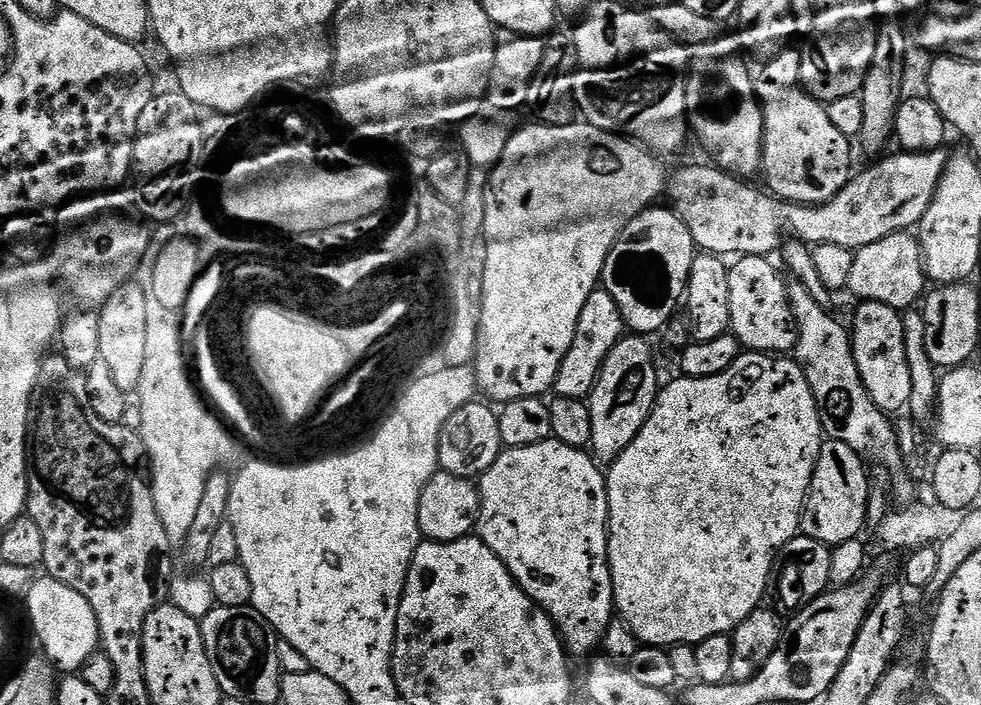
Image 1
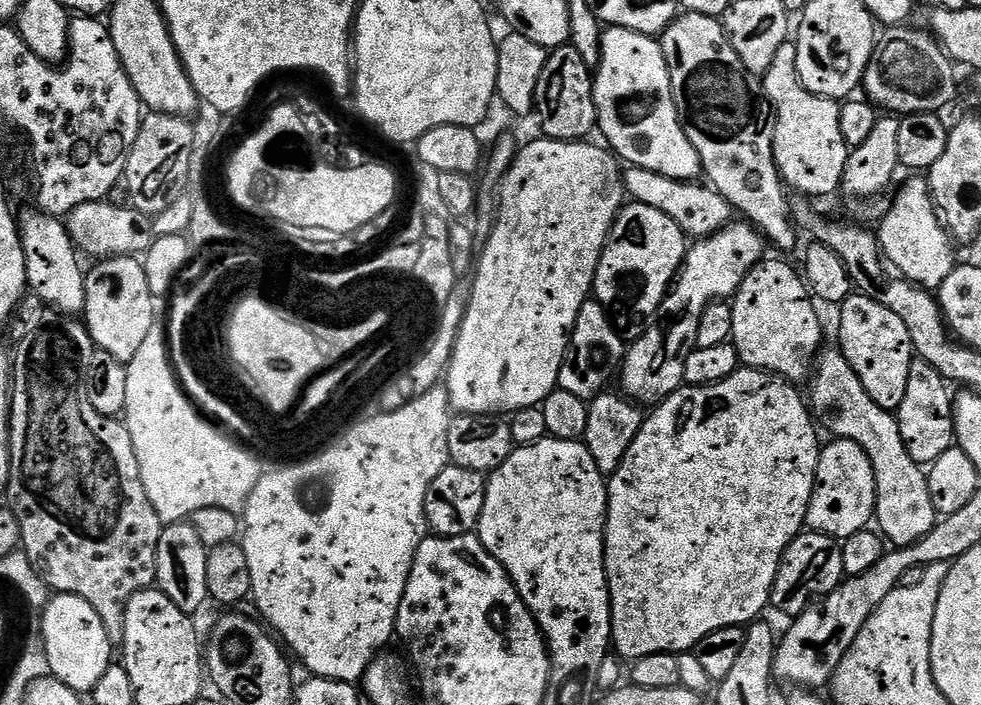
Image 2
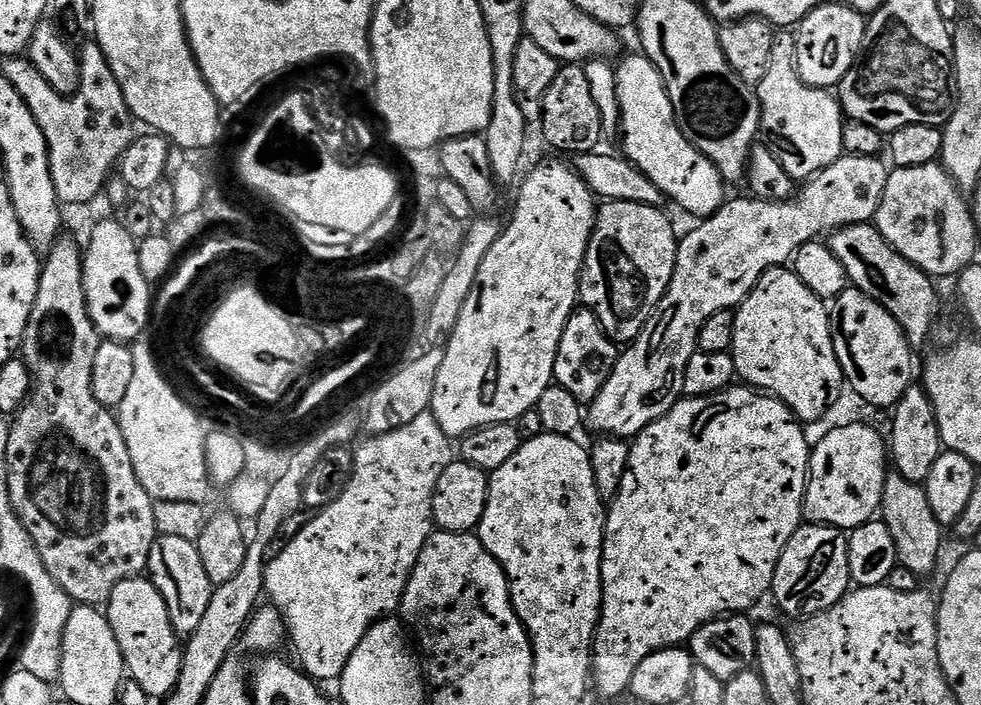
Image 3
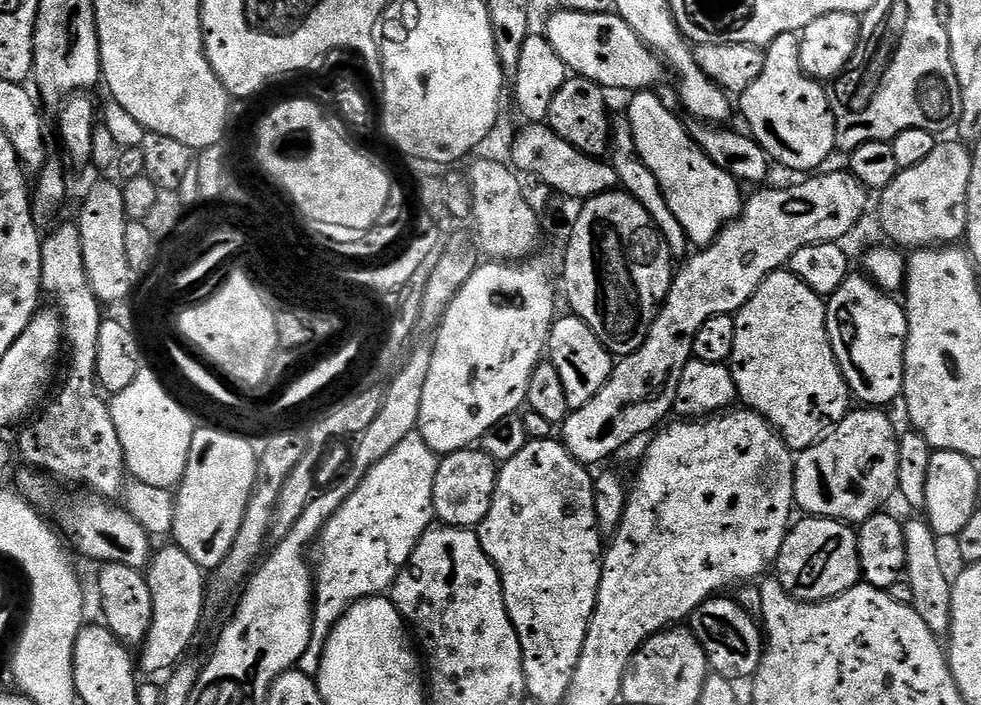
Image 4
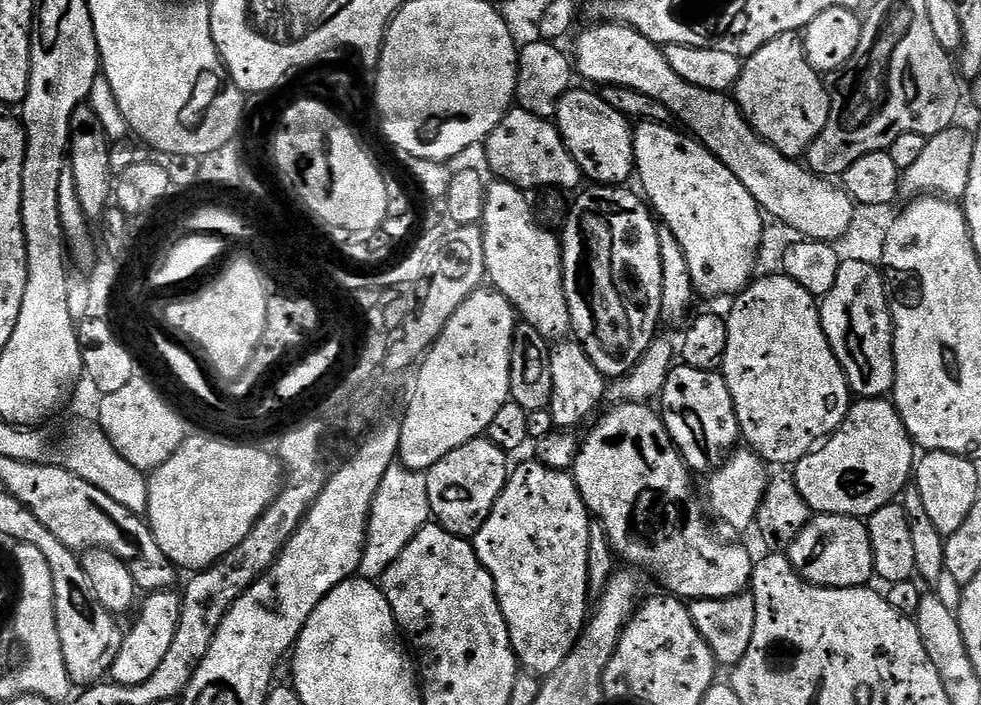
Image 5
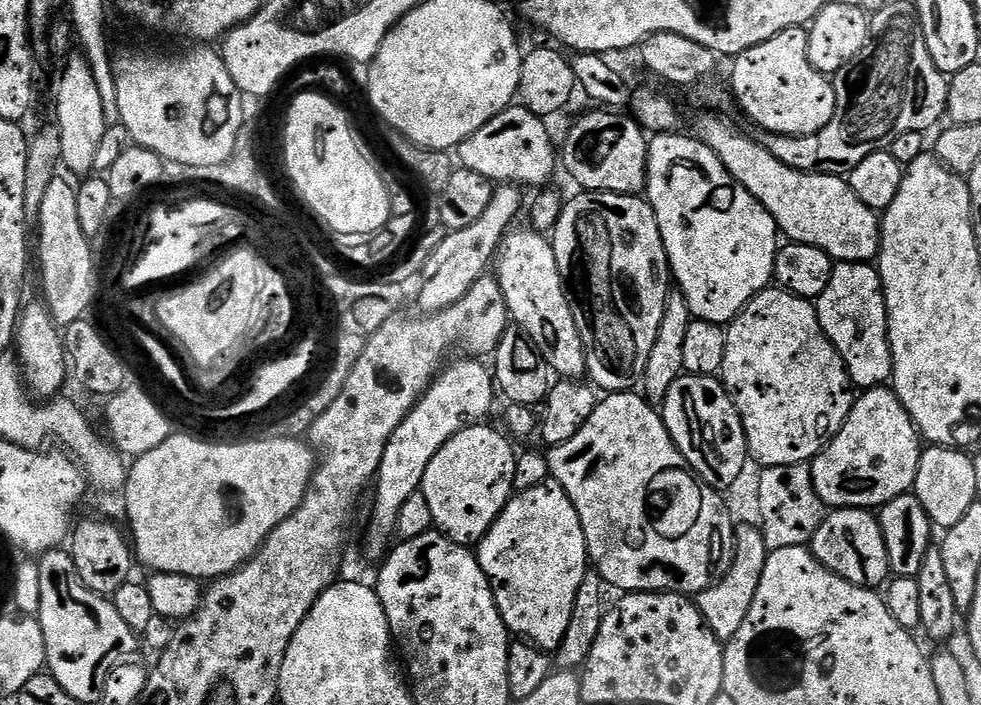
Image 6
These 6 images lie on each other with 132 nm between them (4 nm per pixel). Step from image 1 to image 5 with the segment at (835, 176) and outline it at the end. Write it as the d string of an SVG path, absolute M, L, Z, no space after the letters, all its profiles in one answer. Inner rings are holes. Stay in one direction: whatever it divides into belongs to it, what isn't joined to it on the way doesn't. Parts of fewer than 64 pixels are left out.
M787 32L762 46L752 56L743 61L740 77L734 89L734 99L744 113L749 126L768 144L773 144L783 156L800 158L807 153L808 147L816 141L818 134L828 121L831 114L831 102L825 88L821 73L812 69L804 53L804 41L797 33Z

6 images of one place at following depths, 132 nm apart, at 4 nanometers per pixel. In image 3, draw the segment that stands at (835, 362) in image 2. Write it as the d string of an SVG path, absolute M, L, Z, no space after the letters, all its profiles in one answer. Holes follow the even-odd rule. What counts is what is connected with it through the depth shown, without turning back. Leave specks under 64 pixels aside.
M888 475L884 479L879 515L894 537L899 567L909 568L916 576L927 578L936 568L944 536L940 533L943 532L942 525L938 518L934 518L934 510L930 510L930 498L926 498L923 487L901 476Z

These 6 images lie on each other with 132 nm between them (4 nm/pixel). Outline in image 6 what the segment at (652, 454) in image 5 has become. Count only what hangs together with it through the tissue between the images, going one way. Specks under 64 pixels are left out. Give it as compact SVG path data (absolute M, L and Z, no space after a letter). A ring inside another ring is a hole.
M636 390L605 395L574 438L547 449L548 470L578 510L591 567L605 585L613 584L624 594L674 592L692 598L730 570L736 553L736 528L721 493L693 472L676 449L663 415L651 407L655 408Z

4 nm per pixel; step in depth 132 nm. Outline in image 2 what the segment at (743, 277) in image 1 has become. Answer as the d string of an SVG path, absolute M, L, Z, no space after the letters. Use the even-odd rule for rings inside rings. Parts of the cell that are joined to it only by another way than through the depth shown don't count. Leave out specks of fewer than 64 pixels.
M765 258L753 266L740 289L731 297L734 326L730 342L736 347L743 367L772 372L793 382L807 381L825 343L824 328L803 275L784 261L787 259L776 259L780 260Z

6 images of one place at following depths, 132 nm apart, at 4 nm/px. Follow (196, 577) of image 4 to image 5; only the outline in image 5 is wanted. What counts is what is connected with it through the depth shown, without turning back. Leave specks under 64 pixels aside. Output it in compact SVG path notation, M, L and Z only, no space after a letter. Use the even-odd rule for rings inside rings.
M172 590L150 592L139 605L140 617L132 624L132 629L123 633L120 649L112 663L111 683L122 687L136 687L146 682L166 658L172 645L177 643L176 628L179 626L181 597Z

